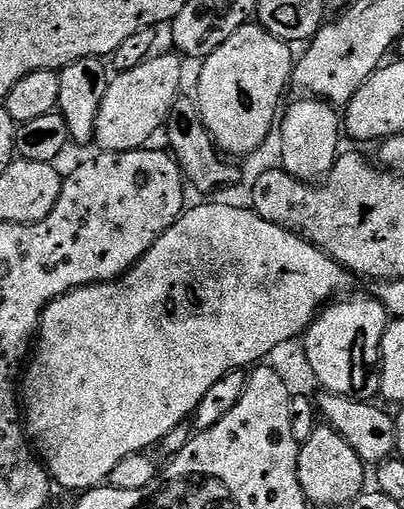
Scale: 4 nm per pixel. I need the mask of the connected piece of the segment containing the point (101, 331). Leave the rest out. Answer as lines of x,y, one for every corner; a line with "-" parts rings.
217,200
206,201
209,202
206,206
197,206
194,210
186,209
174,226
163,232
163,236
155,240
152,248
122,278
70,290
42,312
41,325
35,335
35,349
23,374
23,425
40,461
49,471
50,479
56,485
58,482
63,489
84,492
108,483
115,464
132,454
148,451
148,446
156,447
161,438
171,432
171,428
186,421
196,410
199,400
207,396
207,388
219,384
219,380
233,370
245,370
268,359
265,357
272,350
279,349
284,342
292,338
300,339
322,309
346,293
344,290
351,281
349,271
324,250
305,242
298,234
263,220
252,209
240,210
237,206
224,206
221,202
213,201

